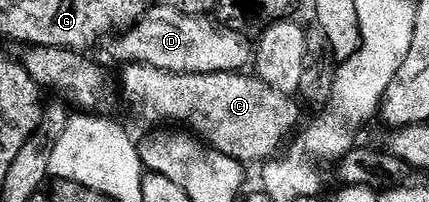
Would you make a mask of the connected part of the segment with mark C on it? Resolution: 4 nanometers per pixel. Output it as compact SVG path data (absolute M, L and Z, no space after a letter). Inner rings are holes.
M130 63L123 71L121 91L125 94L126 101L147 122L153 123L149 125L180 125L219 153L246 165L257 162L260 164L274 158L282 150L281 142L285 138L288 140L302 126L302 104L292 95L279 93L279 89L271 89L271 85L267 85L253 73L216 71L206 75L184 75L175 71L164 71L150 63Z

